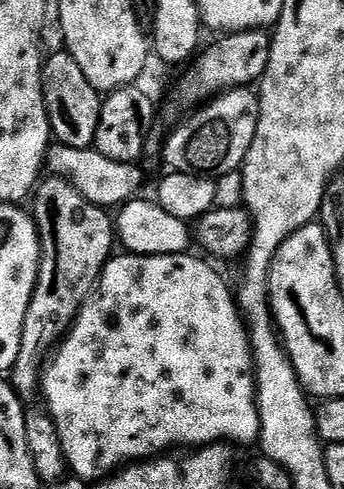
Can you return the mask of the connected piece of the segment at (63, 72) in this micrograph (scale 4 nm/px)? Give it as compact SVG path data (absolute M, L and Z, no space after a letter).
M59 49L51 59L49 56L43 62L42 92L53 138L76 149L93 148L96 125L100 125L103 96L88 81L88 77L84 77L80 65L76 65L69 51Z

